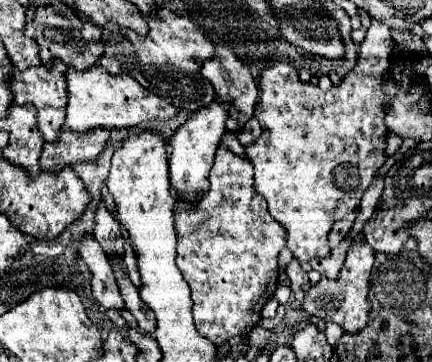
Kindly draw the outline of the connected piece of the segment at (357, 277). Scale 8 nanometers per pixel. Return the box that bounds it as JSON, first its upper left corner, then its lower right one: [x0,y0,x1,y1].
[304,240,374,332]

